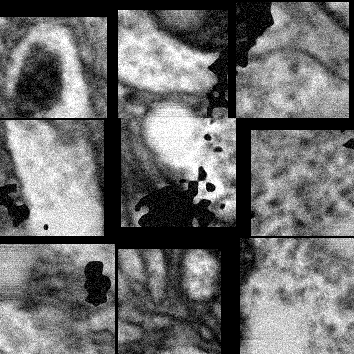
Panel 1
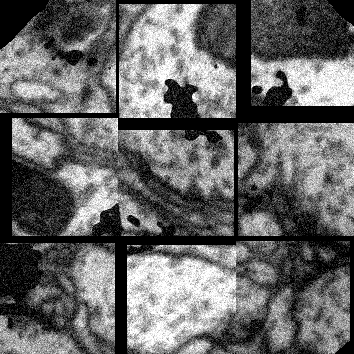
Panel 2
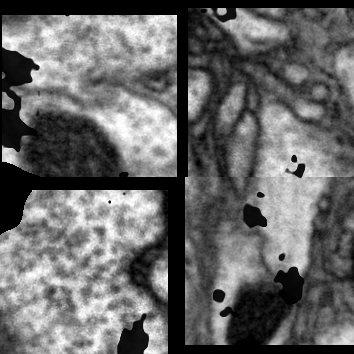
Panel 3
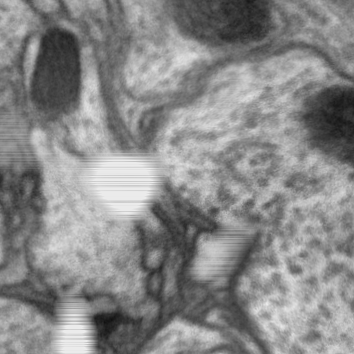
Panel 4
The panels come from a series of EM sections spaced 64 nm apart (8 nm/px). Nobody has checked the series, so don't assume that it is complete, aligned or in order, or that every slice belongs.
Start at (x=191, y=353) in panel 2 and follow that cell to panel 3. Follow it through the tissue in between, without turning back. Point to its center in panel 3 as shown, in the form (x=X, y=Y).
(x=304, y=108)

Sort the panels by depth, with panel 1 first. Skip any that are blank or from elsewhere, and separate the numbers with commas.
1, 3, 4, 2

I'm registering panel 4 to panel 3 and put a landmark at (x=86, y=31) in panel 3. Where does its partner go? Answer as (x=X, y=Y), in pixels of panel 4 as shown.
(x=251, y=122)

